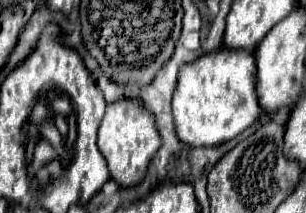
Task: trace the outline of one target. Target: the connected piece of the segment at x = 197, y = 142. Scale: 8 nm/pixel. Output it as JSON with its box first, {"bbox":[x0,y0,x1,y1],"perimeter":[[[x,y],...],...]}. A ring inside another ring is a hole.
{"bbox":[173,50,259,146],"perimeter":[[[215,50],[181,66],[173,92],[173,116],[179,140],[189,146],[219,146],[239,136],[259,118],[255,98],[255,54],[245,50]]]}

